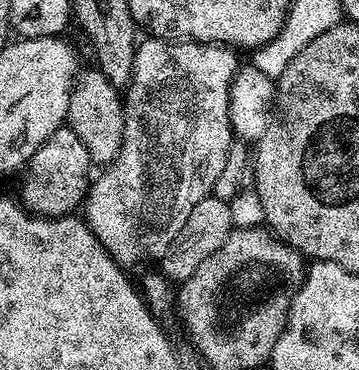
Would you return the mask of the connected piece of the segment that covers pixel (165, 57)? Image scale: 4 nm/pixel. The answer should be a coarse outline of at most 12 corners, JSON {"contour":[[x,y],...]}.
{"contour":[[144,38],[83,215],[162,258],[234,143],[231,47]]}

